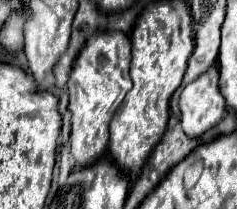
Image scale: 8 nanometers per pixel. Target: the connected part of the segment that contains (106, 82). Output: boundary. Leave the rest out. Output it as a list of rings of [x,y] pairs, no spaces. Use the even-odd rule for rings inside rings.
[[[97,32],[93,34],[85,48],[81,50],[75,66],[73,66],[73,72],[71,72],[71,78],[67,82],[67,88],[69,88],[69,110],[73,114],[71,118],[71,154],[75,158],[75,164],[79,168],[83,166],[89,166],[91,162],[99,160],[107,148],[107,142],[109,142],[109,122],[115,114],[115,110],[119,108],[119,104],[123,102],[125,94],[131,90],[133,82],[129,78],[129,62],[131,62],[131,44],[129,44],[129,38],[123,34],[123,32]],[[101,54],[107,58],[107,62],[101,62]]]

